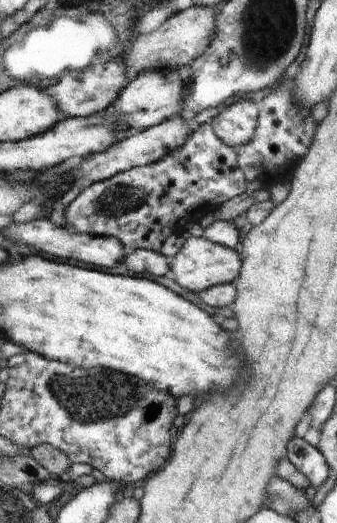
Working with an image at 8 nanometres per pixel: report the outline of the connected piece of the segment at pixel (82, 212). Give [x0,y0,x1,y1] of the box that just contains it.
[64,123,246,253]

